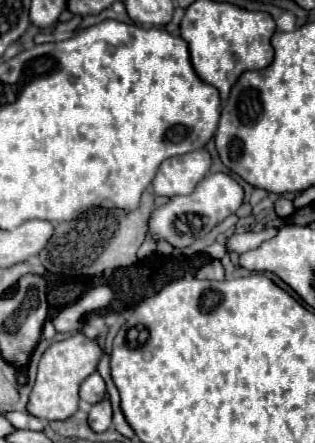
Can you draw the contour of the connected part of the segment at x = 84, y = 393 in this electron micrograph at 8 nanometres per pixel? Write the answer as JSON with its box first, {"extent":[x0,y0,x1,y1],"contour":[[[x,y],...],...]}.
{"extent":[79,372,107,404],"contour":[[[93,372],[89,378],[83,380],[81,384],[81,390],[79,390],[79,396],[83,402],[87,404],[95,404],[99,400],[103,400],[107,396],[107,390],[105,390],[105,382],[103,378],[99,376],[99,372]]]}

